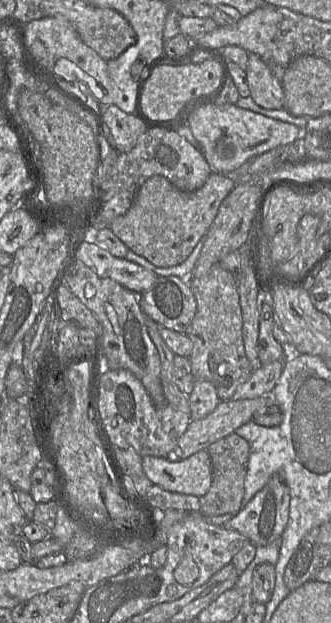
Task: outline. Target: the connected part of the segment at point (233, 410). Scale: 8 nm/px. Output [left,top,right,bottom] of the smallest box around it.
[166,396,271,461]

